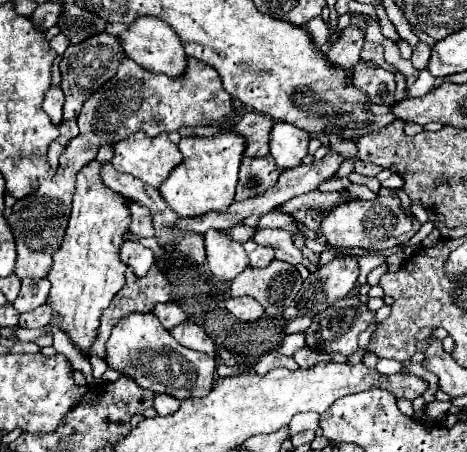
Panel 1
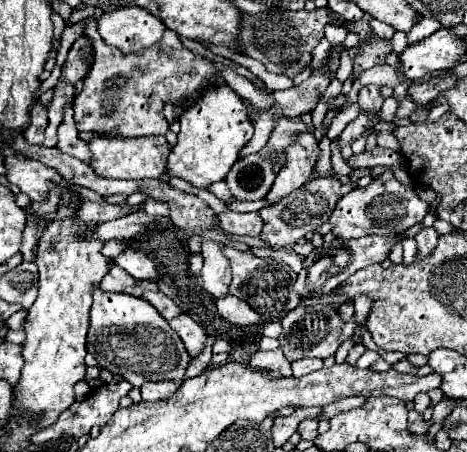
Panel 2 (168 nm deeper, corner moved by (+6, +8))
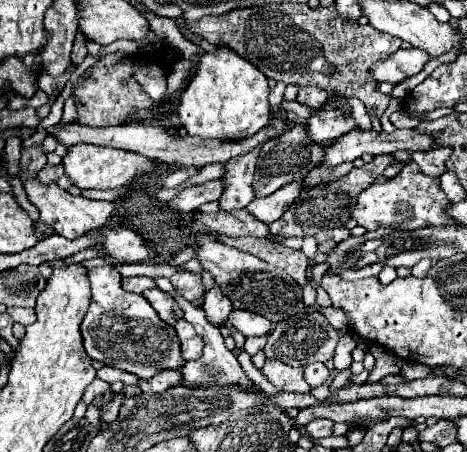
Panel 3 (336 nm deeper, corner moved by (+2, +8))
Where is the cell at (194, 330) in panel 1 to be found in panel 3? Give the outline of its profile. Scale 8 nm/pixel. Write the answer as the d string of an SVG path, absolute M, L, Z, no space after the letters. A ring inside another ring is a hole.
M180 318L174 328L176 328L180 344L182 344L182 358L184 360L198 360L202 356L204 340L194 332L192 324L188 324L186 320Z

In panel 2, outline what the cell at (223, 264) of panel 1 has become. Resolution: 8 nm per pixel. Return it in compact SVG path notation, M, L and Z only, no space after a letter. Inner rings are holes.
M202 242L202 256L204 256L204 268L202 268L202 288L214 298L228 296L230 286L230 262L220 250L218 242Z

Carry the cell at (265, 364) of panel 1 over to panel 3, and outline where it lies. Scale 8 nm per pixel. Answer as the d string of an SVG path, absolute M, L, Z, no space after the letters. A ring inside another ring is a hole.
M266 360L262 366L262 374L278 388L286 392L306 392L310 386L302 378L304 368L292 368L282 364L280 360Z

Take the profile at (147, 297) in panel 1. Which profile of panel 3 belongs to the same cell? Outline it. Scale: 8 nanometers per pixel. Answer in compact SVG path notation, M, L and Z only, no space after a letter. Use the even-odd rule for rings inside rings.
M132 276L132 278L122 278L122 288L142 294L148 288L154 288L154 282L148 276Z

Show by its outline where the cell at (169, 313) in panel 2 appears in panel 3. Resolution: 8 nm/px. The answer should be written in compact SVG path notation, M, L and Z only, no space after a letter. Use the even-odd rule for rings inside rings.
M154 288L154 290L142 292L142 296L154 306L154 310L158 312L158 316L160 316L166 324L174 326L174 322L176 322L178 318L182 318L182 310L180 310L178 304L174 302L174 298L170 298L166 292L158 292L158 290Z

